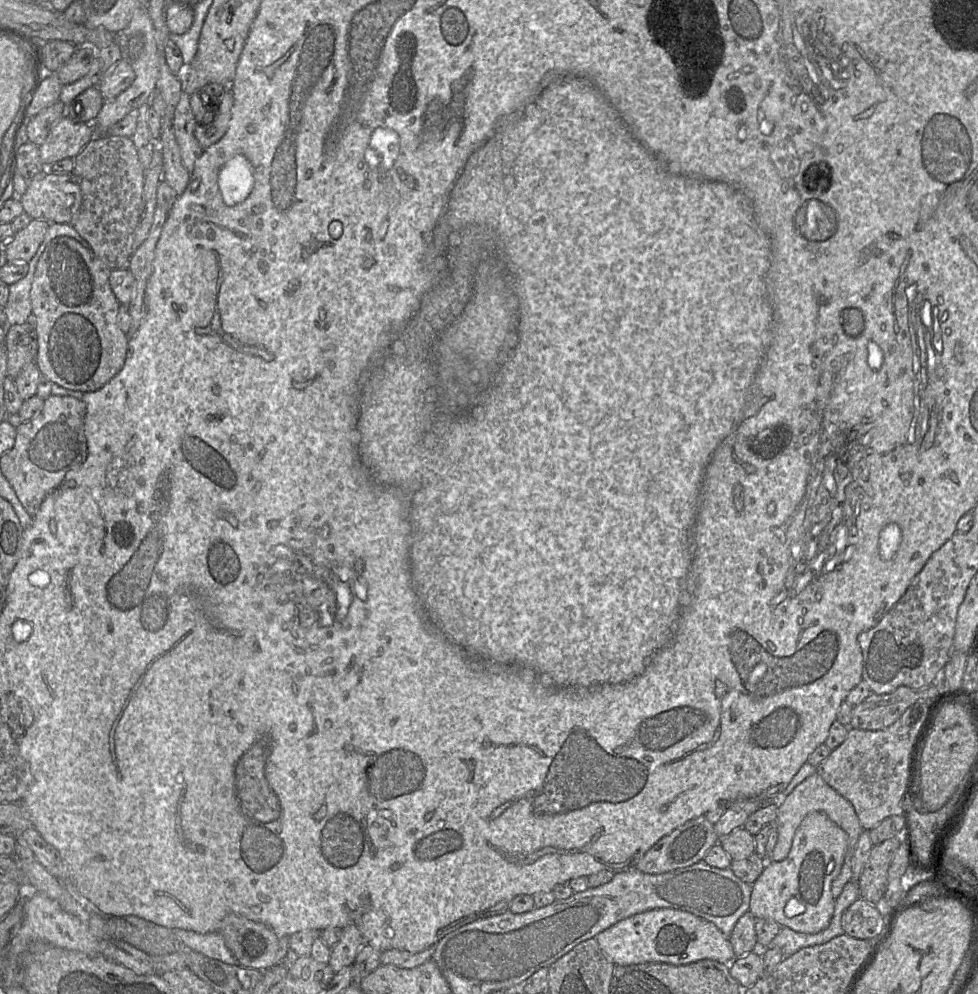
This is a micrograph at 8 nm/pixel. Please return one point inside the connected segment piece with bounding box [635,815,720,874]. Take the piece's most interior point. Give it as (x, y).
(688, 844)

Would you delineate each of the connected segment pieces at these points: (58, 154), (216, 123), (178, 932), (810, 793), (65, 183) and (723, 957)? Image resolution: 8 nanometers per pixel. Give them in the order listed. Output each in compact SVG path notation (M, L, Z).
M62 116L51 128L45 142L39 146L39 155L45 167L64 158L75 158L78 153L96 136L92 123L73 122L67 116Z
M227 88L219 103L214 105L213 109L216 112L212 122L196 124L194 134L203 150L217 143L225 135L231 119L233 102L233 94Z
M178 928L171 930L185 947L226 964L238 965L219 932L200 934Z
M815 772L798 784L793 791L786 797L784 802L778 807L776 817L776 827L778 829L778 838L775 848L768 858L768 861L780 862L785 860L790 852L792 841L797 828L802 820L812 812L823 812L847 834L847 849L840 874L832 882L831 891L835 900L842 893L845 885L852 880L853 856L859 836L863 828L853 805L841 796L837 791L830 787L823 778Z
M46 169L41 175L28 181L28 187L19 197L23 211L32 219L44 219L54 223L70 223L80 210L82 195L80 178L70 173L53 173Z
M674 908L647 910L615 923L595 936L600 949L615 965L661 962L684 965L703 959L731 964L737 957L733 946L712 922Z

